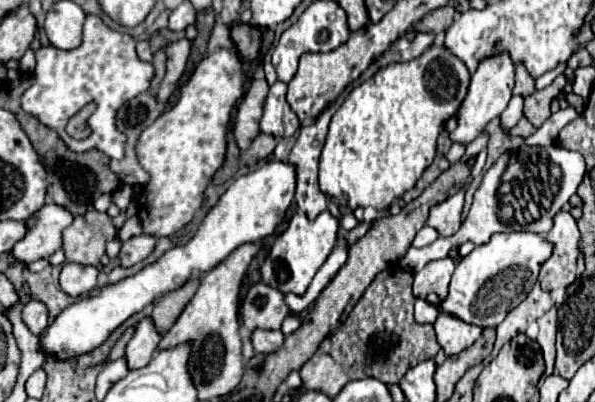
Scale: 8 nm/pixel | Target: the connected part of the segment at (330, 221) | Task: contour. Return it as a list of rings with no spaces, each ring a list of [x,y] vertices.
[[[297,211],[293,219],[289,221],[289,227],[275,239],[271,253],[261,265],[263,281],[267,285],[273,285],[275,289],[281,289],[281,293],[303,295],[311,279],[319,271],[319,267],[325,263],[325,259],[333,251],[337,241],[337,231],[339,231],[339,217],[331,215],[329,211],[323,211],[315,221],[307,219],[305,213]]]

